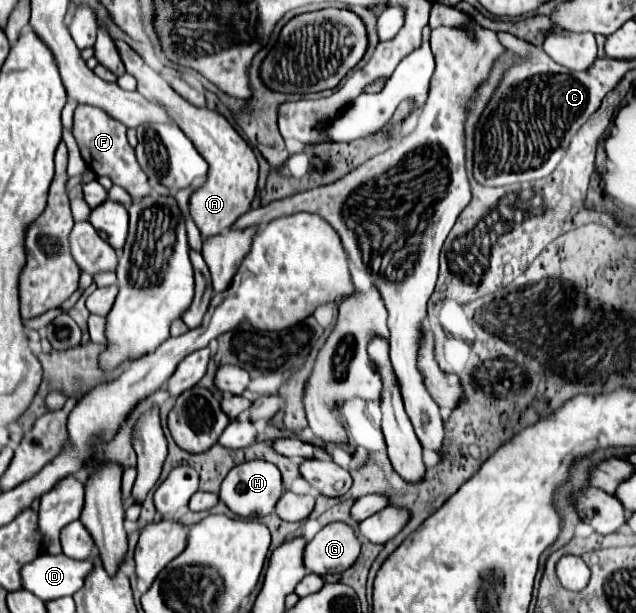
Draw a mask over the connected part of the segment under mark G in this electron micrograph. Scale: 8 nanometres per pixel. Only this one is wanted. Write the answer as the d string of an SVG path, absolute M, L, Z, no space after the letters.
M342 521L328 523L304 551L304 565L312 573L342 573L346 571L360 553L360 539L356 531Z

